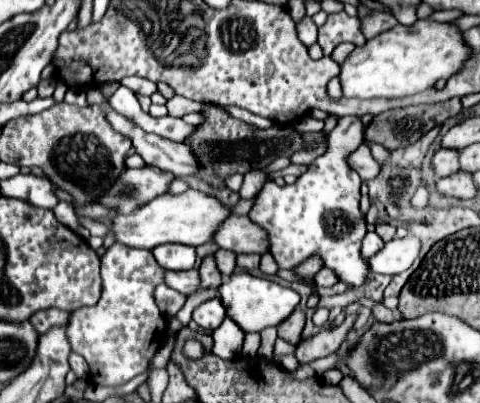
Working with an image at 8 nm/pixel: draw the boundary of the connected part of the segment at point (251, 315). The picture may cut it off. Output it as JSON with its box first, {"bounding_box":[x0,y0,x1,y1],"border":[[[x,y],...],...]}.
{"bounding_box":[219,272,299,332],"border":[[[233,272],[231,278],[219,288],[221,302],[227,310],[227,316],[243,330],[243,332],[261,332],[269,326],[279,326],[285,318],[291,316],[295,306],[299,304],[299,294],[291,288],[279,286],[277,282],[251,276],[249,272]]]}

